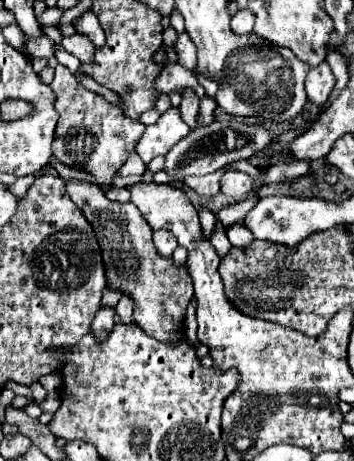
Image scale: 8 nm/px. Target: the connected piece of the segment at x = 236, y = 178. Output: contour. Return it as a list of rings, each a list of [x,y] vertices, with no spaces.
[[[223,174],[223,178],[221,178],[221,192],[235,200],[241,200],[243,196],[247,196],[253,190],[259,190],[259,188],[253,178],[247,174]]]

